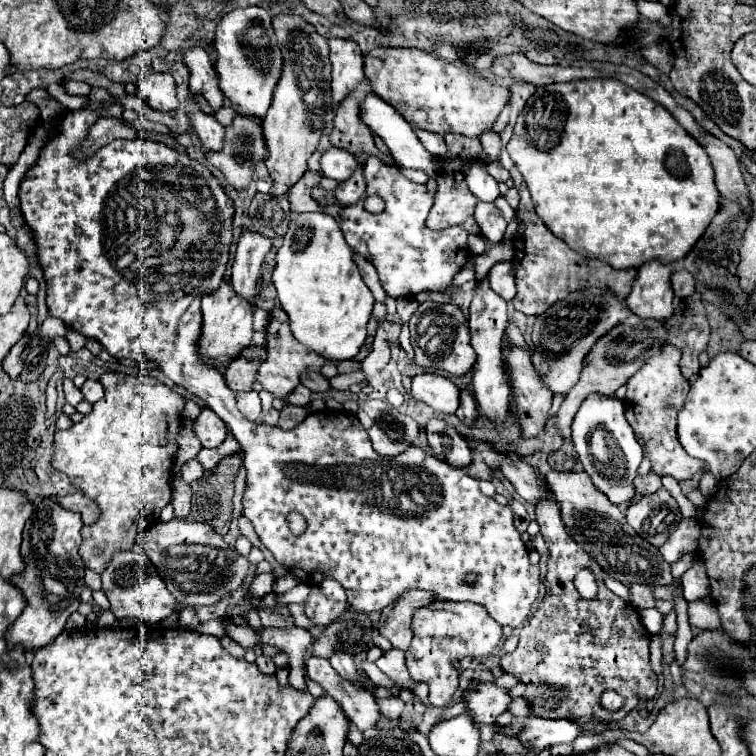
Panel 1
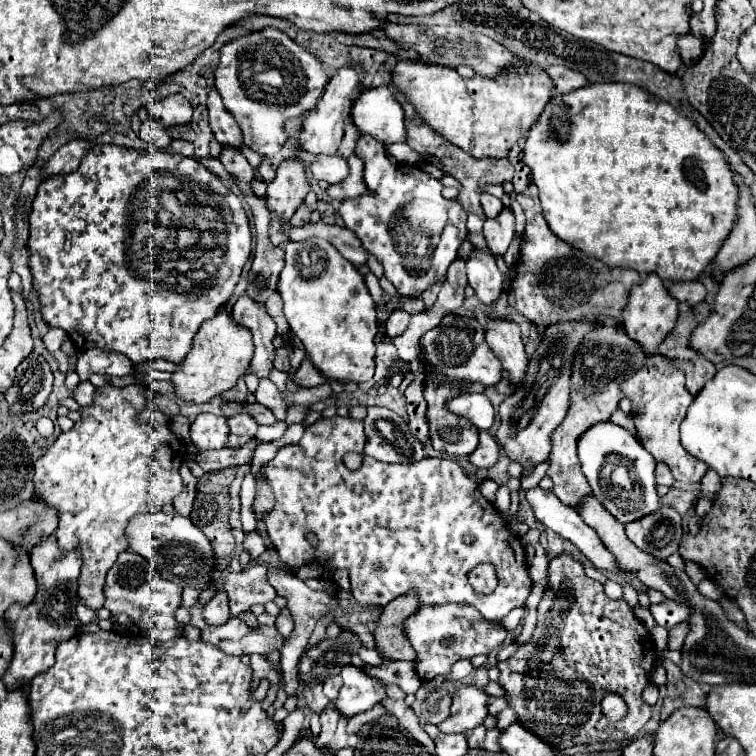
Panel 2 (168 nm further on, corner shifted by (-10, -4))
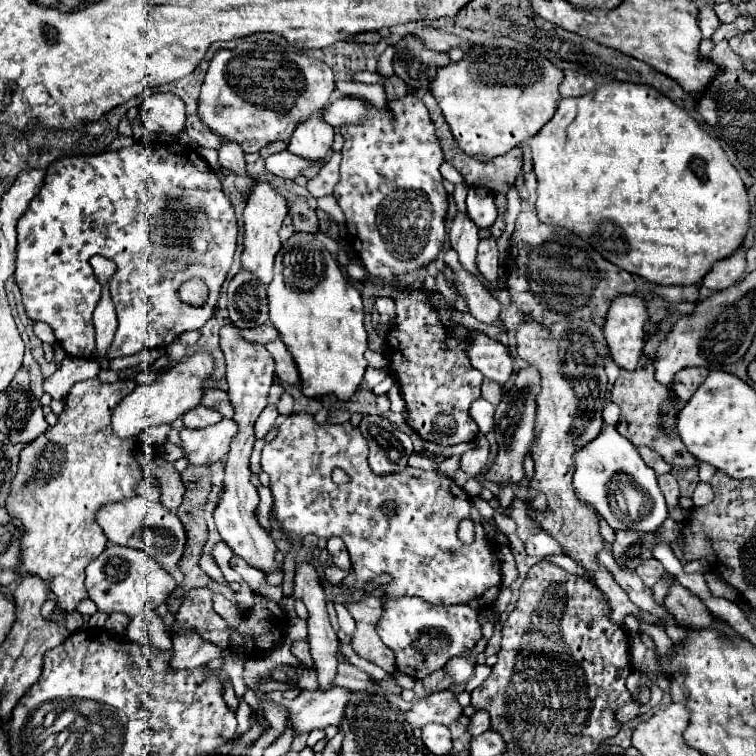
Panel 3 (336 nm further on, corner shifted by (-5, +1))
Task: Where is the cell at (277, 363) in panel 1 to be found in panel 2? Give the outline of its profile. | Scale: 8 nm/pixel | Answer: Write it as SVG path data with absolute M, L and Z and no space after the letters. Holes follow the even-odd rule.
M260 379L258 391L254 395L256 395L258 403L262 403L266 409L270 409L274 413L276 421L284 421L284 417L286 417L286 405L284 405L282 395L278 393L276 385L270 379Z

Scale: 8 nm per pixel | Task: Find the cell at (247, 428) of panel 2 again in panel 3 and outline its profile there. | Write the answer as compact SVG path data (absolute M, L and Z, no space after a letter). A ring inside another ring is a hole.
M223 418L221 422L207 426L203 430L191 430L183 428L181 430L181 440L183 440L183 452L185 458L193 466L205 466L221 460L227 456L227 450L231 446L231 438L237 434L237 422Z

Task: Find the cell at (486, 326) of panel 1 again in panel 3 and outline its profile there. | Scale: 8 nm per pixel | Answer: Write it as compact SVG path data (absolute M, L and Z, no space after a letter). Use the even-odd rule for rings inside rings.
M457 214L453 220L453 226L449 230L451 248L459 254L461 266L473 274L479 276L479 270L475 268L475 256L477 256L477 244L479 244L479 228L469 220L469 216Z

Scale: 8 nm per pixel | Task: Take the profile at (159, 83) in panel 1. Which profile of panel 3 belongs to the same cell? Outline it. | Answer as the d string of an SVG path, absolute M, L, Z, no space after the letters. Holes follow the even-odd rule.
M153 94L141 106L141 120L155 134L179 136L185 126L185 104L175 94Z

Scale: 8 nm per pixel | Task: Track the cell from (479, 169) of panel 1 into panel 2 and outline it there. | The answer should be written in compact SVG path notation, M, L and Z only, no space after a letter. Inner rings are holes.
M482 193L482 195L480 195L480 205L482 205L482 211L484 211L484 215L486 215L488 219L500 215L500 211L502 211L502 207L504 207L500 199L496 199L496 197L488 195L488 193Z

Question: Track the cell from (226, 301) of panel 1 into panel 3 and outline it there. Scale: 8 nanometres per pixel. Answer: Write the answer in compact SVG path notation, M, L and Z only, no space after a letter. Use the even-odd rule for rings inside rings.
M197 346L195 354L191 354L185 362L179 362L177 366L161 372L157 380L149 386L137 386L129 396L125 396L117 404L111 418L113 432L121 438L127 438L127 436L139 436L143 430L159 424L171 424L187 410L201 404L205 382L211 378L213 370L215 370L215 358L211 350L207 350L205 346Z

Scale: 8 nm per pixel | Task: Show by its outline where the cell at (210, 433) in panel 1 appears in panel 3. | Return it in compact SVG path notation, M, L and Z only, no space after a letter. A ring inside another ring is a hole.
M203 404L183 414L183 424L187 428L207 428L209 424L217 424L223 416L217 410L209 410Z

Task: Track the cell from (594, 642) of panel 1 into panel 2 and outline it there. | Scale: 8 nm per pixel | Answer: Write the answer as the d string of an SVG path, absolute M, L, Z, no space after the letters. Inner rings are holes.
M564 553L554 557L548 565L548 581L544 597L538 603L538 625L532 639L506 661L498 663L498 683L504 687L504 699L508 707L516 711L518 723L558 751L566 751L576 745L632 739L652 715L650 705L642 701L642 691L650 683L654 663L656 649L652 647L646 627L634 617L628 603L624 599L606 597L602 583L586 577L582 563ZM606 693L620 695L628 707L626 717L618 723L608 721L602 713L600 703Z

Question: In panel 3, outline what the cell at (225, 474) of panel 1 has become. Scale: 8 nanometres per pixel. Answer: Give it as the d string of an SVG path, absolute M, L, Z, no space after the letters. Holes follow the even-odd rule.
M191 466L191 468L187 468L187 470L181 472L181 480L183 480L187 492L185 492L185 496L183 496L183 504L181 504L179 510L177 510L177 516L179 516L179 520L183 522L185 530L187 530L187 548L185 548L185 554L183 554L181 562L179 562L179 568L181 568L181 572L185 574L187 580L197 580L197 582L191 582L191 584L187 584L187 582L181 584L181 588L191 590L191 588L195 588L195 586L201 586L201 582L209 584L209 578L207 578L207 576L205 576L205 580L203 580L203 570L201 570L201 566L199 566L199 558L201 558L203 546L205 546L205 542L207 542L207 524L205 524L205 520L203 520L203 512L205 512L207 496L209 496L209 492L211 492L211 466Z

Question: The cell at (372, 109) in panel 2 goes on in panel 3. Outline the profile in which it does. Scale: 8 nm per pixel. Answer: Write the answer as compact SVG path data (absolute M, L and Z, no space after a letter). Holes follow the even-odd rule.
M341 96L325 108L323 118L333 128L341 128L347 122L363 122L367 118L367 102L355 96Z

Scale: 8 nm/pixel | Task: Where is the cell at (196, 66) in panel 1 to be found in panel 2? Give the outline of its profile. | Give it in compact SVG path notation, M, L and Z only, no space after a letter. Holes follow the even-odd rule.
M212 91L208 95L206 107L208 107L208 123L210 123L210 129L216 137L216 141L220 145L230 145L236 151L242 151L242 131L240 131L240 127L236 127L236 121L232 119L232 115L228 115L228 111L224 111L218 91Z

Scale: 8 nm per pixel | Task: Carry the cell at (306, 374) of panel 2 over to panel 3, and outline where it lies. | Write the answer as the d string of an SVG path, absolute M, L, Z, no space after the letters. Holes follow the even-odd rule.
M271 340L265 344L265 348L275 358L275 374L283 384L299 384L299 370L295 370L295 360L291 358L291 352L283 346L283 342Z

